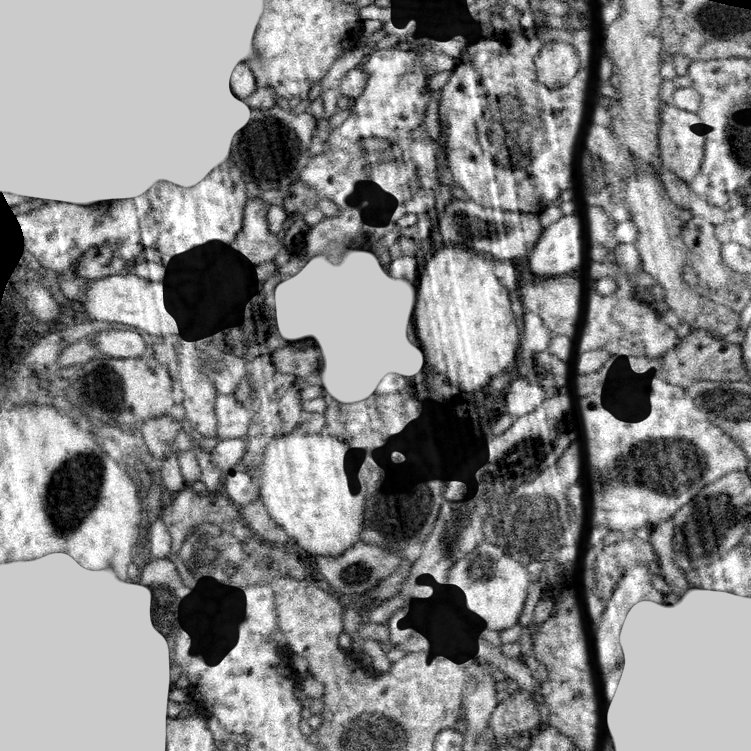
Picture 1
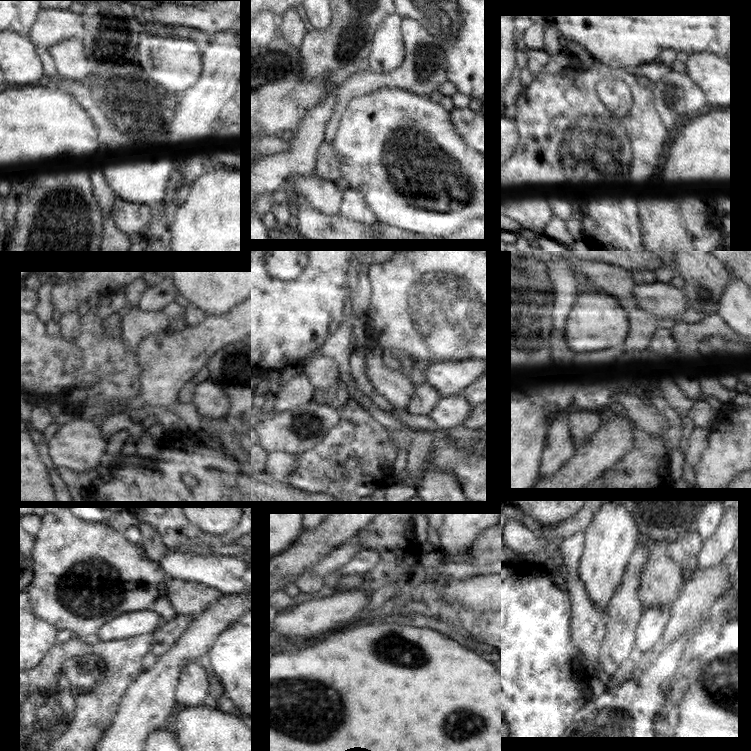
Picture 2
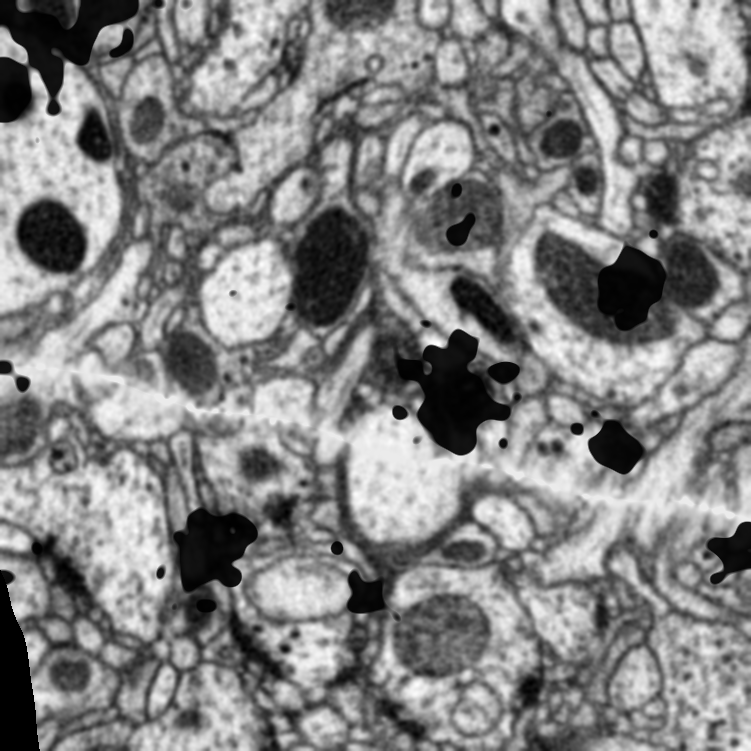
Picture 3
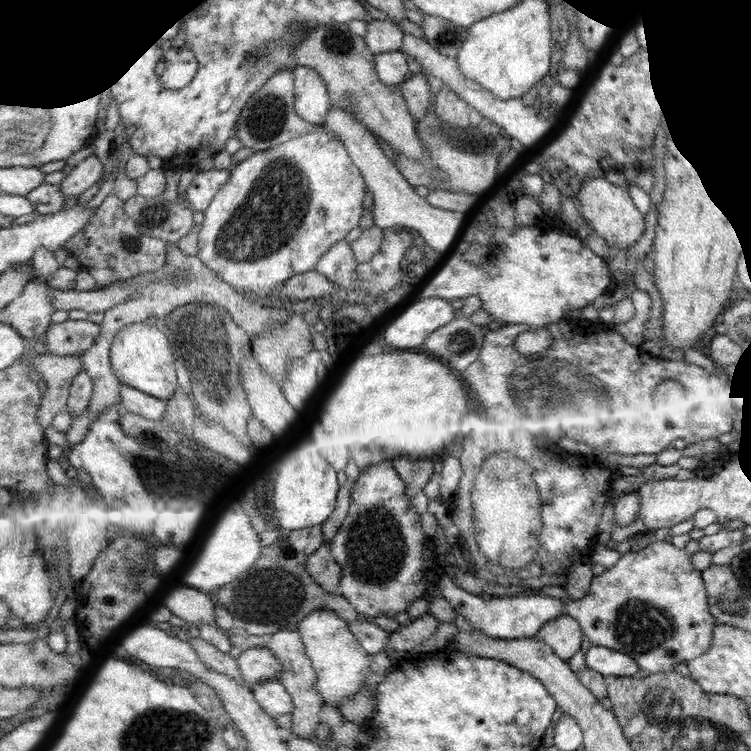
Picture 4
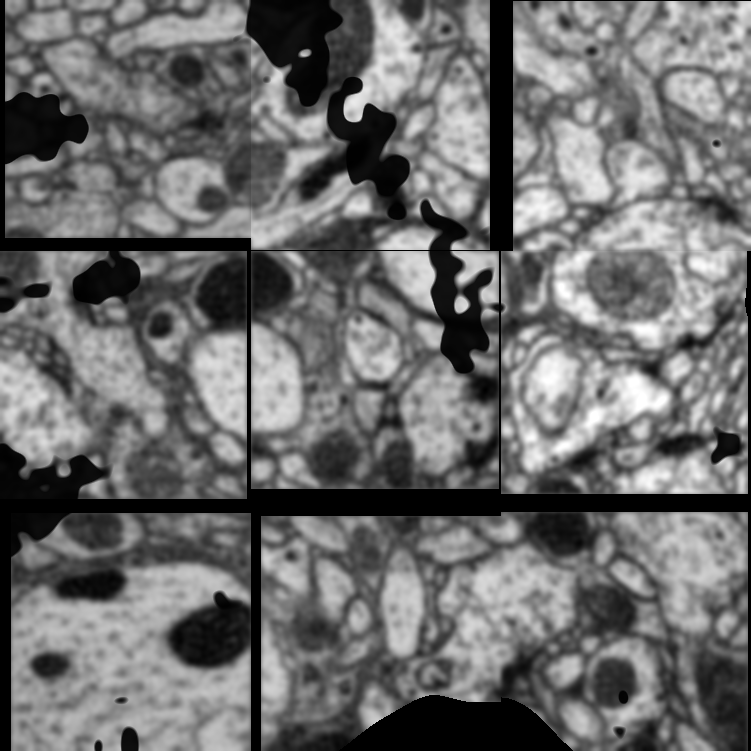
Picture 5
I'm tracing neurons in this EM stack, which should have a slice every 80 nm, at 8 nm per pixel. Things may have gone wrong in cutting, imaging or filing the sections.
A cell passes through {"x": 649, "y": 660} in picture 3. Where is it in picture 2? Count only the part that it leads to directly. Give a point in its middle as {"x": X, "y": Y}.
{"x": 77, "y": 447}

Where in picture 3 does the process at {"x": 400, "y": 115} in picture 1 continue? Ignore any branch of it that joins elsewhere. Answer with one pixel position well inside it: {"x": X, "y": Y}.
{"x": 313, "y": 652}

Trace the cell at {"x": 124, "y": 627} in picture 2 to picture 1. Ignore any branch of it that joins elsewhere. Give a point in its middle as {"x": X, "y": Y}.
{"x": 240, "y": 80}

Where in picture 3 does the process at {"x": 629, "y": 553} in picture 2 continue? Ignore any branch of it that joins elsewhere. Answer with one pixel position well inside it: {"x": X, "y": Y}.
{"x": 126, "y": 415}

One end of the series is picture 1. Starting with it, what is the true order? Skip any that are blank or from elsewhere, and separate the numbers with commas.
1, 5, 3, 4, 2

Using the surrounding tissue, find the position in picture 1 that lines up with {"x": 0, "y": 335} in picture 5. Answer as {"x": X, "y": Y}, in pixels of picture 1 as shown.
{"x": 306, "y": 731}

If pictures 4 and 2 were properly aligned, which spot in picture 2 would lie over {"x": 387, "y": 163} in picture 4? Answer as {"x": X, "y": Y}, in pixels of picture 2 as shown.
{"x": 314, "y": 107}

